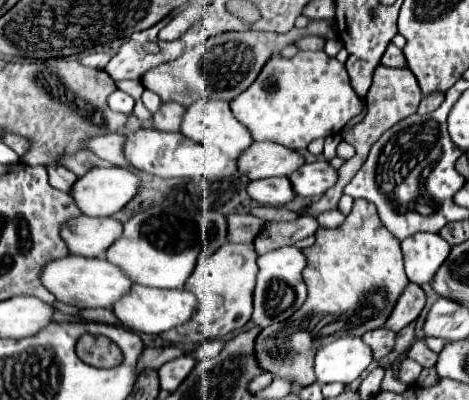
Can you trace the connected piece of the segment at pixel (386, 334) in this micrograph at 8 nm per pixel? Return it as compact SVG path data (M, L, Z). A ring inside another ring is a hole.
M378 328L378 330L370 330L362 336L362 340L366 340L366 344L370 344L370 348L374 348L374 360L380 360L384 356L388 356L396 344L396 332L388 330L388 328Z

